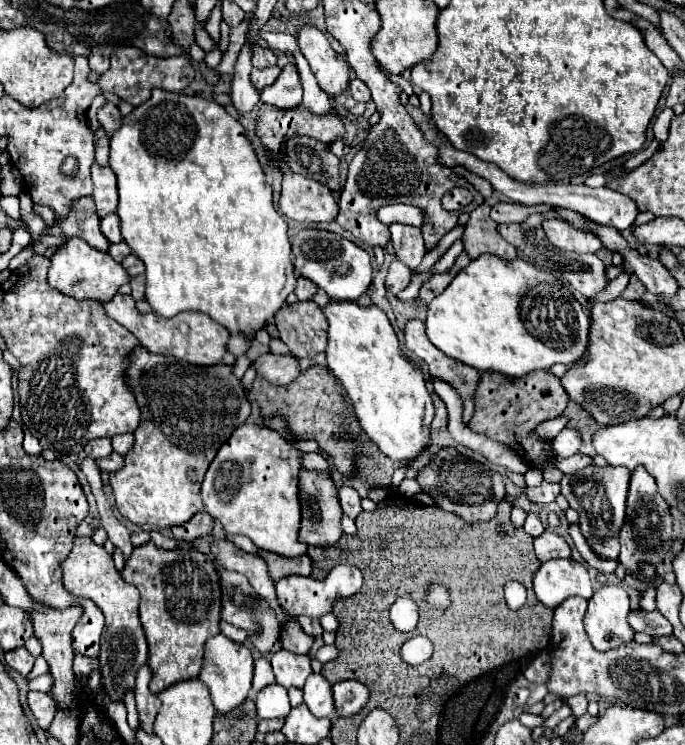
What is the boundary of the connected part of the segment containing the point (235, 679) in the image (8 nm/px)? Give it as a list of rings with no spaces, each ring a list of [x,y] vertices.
[[[218,634],[206,642],[204,668],[198,676],[198,680],[210,688],[216,710],[226,714],[248,698],[250,686],[252,686],[252,670],[254,670],[254,658],[252,658],[250,648],[228,640],[224,634]]]

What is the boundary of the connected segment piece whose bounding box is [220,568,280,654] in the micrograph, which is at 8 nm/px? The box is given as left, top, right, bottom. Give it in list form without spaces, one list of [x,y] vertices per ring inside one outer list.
[[[222,570],[222,620],[242,628],[248,632],[248,638],[252,642],[252,648],[256,648],[260,654],[268,654],[272,652],[274,644],[278,642],[280,636],[280,620],[276,616],[276,612],[268,606],[268,602],[258,596],[258,592],[254,592],[254,588],[250,586],[250,582],[246,580],[246,576],[238,574],[238,572],[226,572]]]

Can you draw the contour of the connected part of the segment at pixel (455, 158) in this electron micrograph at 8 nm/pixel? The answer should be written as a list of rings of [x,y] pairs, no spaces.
[[[442,138],[442,144],[438,146],[438,164],[446,166],[446,168],[466,168],[472,174],[482,176],[484,180],[488,180],[492,184],[494,190],[498,190],[500,194],[508,196],[512,202],[518,204],[550,204],[550,206],[562,206],[562,208],[570,208],[576,212],[582,212],[586,218],[604,224],[604,226],[614,226],[620,232],[630,228],[638,216],[638,206],[634,200],[630,200],[630,196],[620,194],[620,192],[612,192],[608,188],[590,188],[586,184],[580,186],[570,186],[570,184],[540,184],[540,186],[532,186],[532,184],[524,184],[518,180],[512,180],[508,174],[504,174],[500,168],[496,168],[496,164],[492,162],[484,162],[478,156],[470,154],[470,152],[462,152],[456,150],[446,138]]]

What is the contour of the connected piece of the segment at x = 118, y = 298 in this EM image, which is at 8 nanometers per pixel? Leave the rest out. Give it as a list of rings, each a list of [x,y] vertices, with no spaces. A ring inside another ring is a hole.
[[[116,294],[112,300],[104,302],[104,310],[110,318],[114,318],[118,324],[128,328],[138,338],[140,346],[144,346],[148,352],[174,356],[178,360],[184,360],[184,362],[190,362],[196,366],[218,364],[222,360],[222,356],[226,354],[228,336],[226,336],[224,328],[204,312],[194,312],[194,310],[180,312],[178,316],[174,316],[174,320],[162,320],[160,316],[154,316],[154,312],[148,312],[148,314],[138,312],[134,298],[124,296],[124,294]]]

